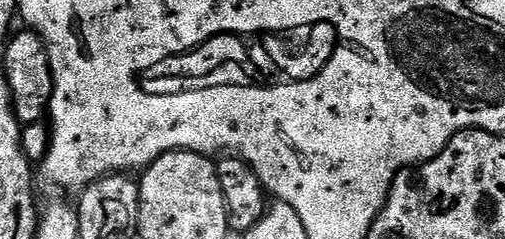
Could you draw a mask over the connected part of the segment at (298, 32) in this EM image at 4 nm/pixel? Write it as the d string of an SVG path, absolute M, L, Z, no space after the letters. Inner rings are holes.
M305 21L303 23L293 23L286 29L239 29L241 37L249 43L249 63L245 65L253 65L253 81L249 81L247 91L255 91L257 93L278 93L280 90L287 90L287 88L296 88L300 85L314 85L321 77L325 77L328 68L332 67L333 61L339 60L341 54L341 29L337 21Z

